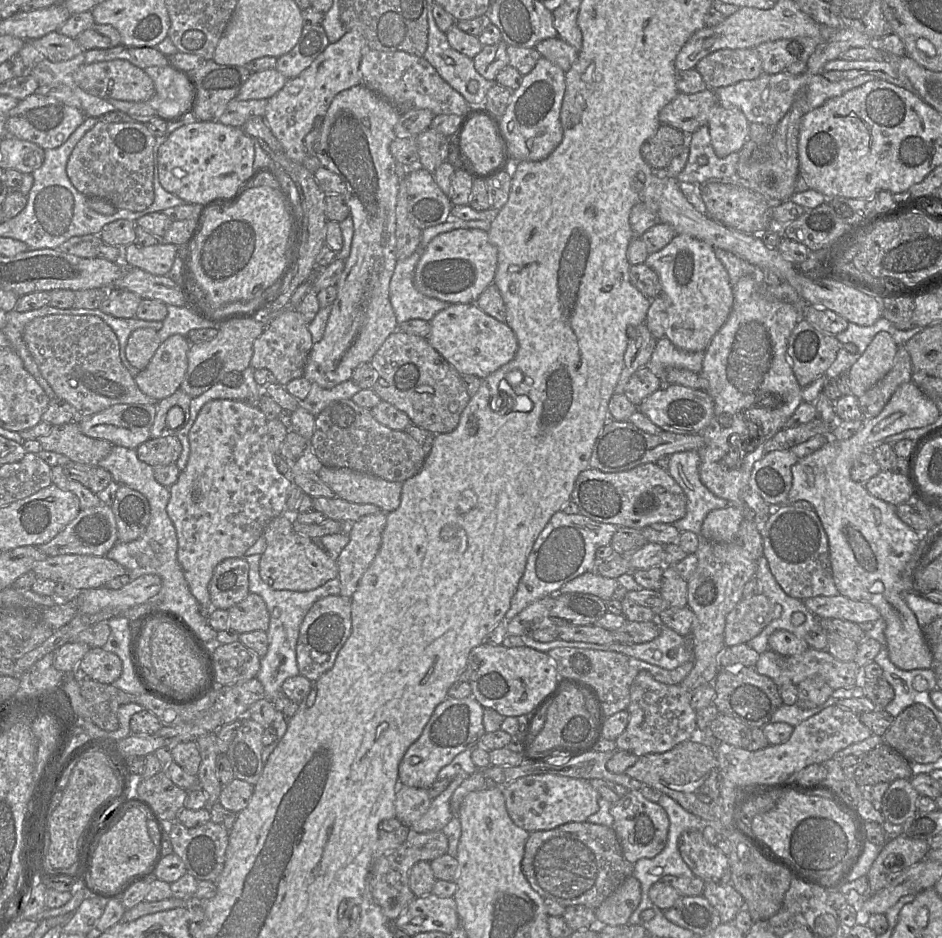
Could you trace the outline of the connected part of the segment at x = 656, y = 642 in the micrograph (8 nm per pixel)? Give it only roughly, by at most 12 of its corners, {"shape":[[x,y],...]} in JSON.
{"shape":[[662,625],[639,644],[612,651],[667,670],[693,660],[693,641]]}

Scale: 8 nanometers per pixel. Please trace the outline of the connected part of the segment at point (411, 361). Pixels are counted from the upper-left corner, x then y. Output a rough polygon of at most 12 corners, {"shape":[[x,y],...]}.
{"shape":[[390,334],[372,390],[435,434],[470,396],[426,338]]}

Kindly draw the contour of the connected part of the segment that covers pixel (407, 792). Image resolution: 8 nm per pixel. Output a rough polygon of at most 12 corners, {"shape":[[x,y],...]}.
{"shape":[[399,786],[396,818],[410,826],[431,802],[427,789]]}

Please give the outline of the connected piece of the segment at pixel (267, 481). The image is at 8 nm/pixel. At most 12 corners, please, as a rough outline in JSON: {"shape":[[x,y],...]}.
{"shape":[[207,402],[169,487],[206,617],[216,566],[286,514],[258,406]]}

